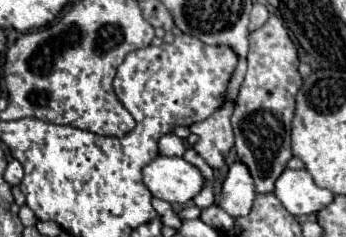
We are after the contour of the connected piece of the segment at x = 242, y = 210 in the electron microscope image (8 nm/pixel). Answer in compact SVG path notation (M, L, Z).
M236 160L230 166L230 172L222 184L222 196L220 196L220 206L232 216L240 218L246 216L252 208L256 196L256 186L254 178L248 170L248 166L240 160Z

